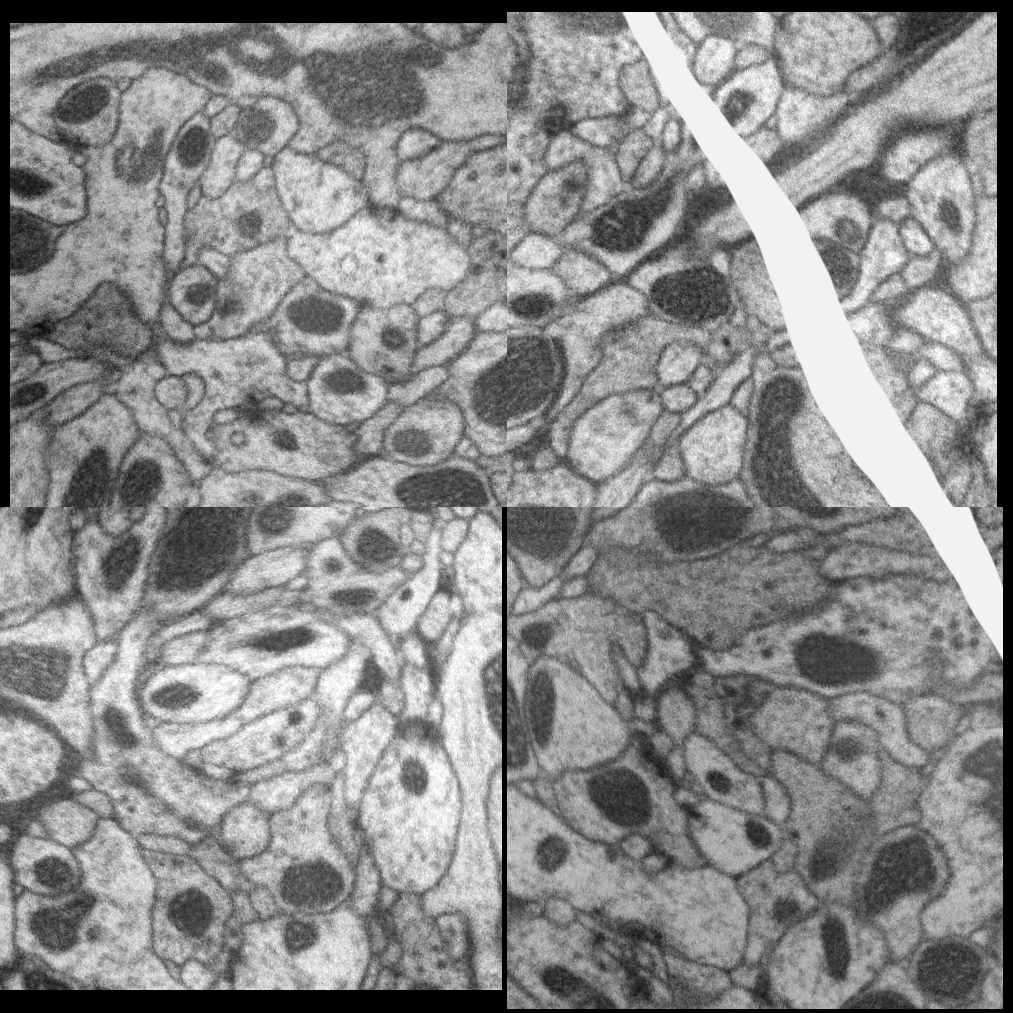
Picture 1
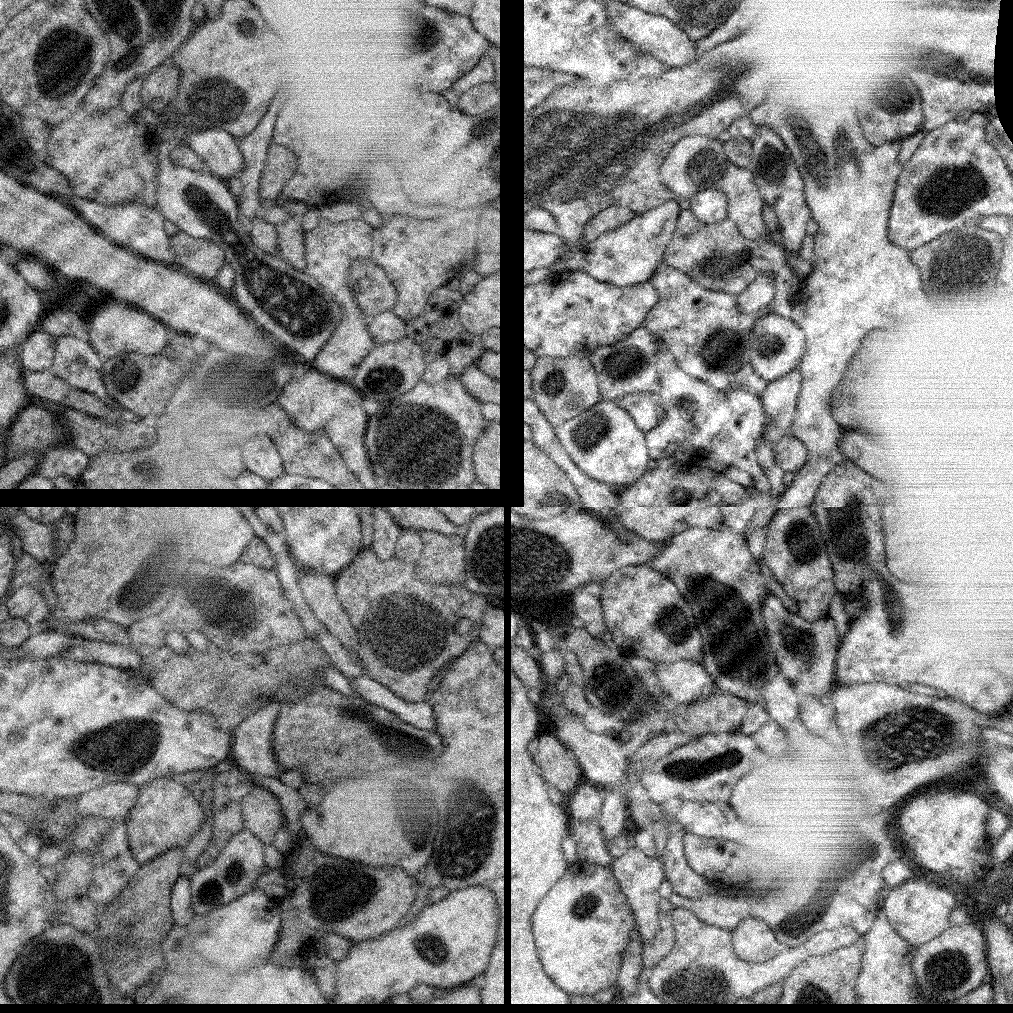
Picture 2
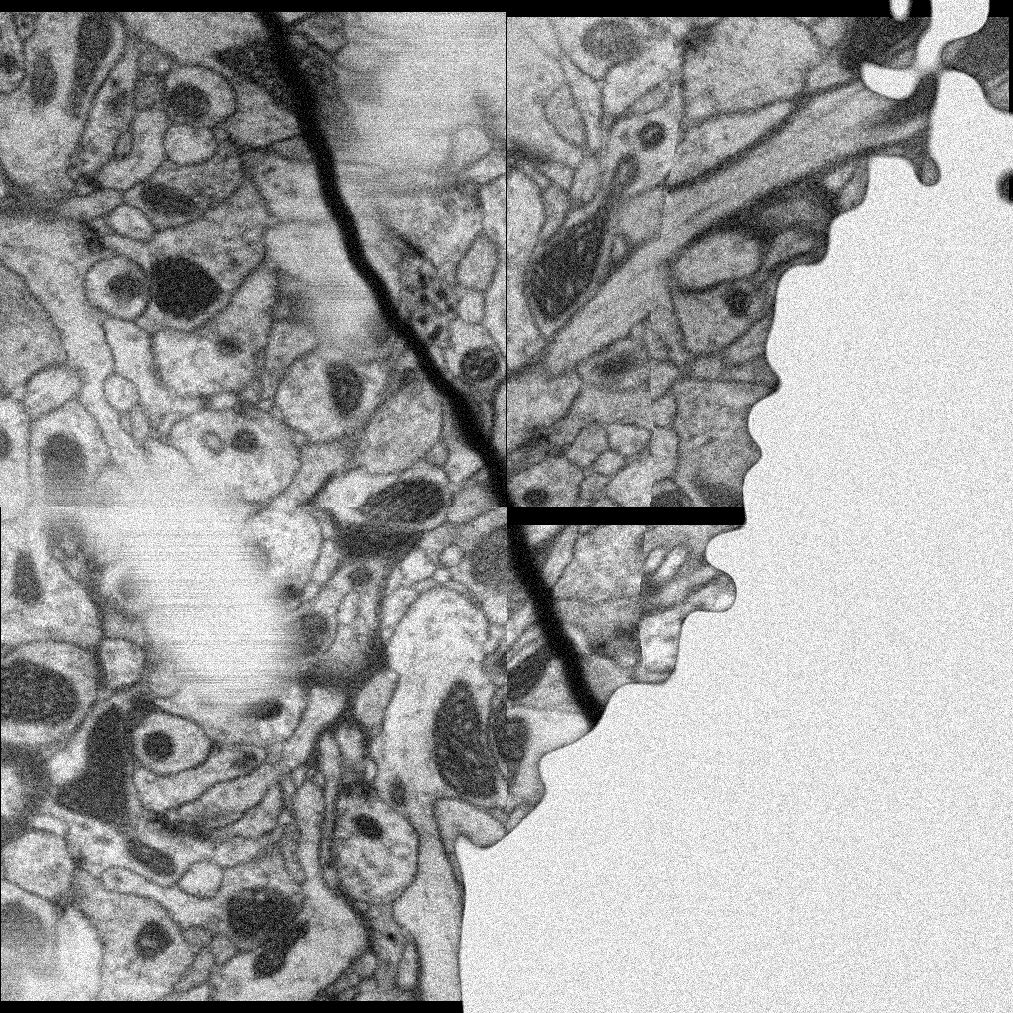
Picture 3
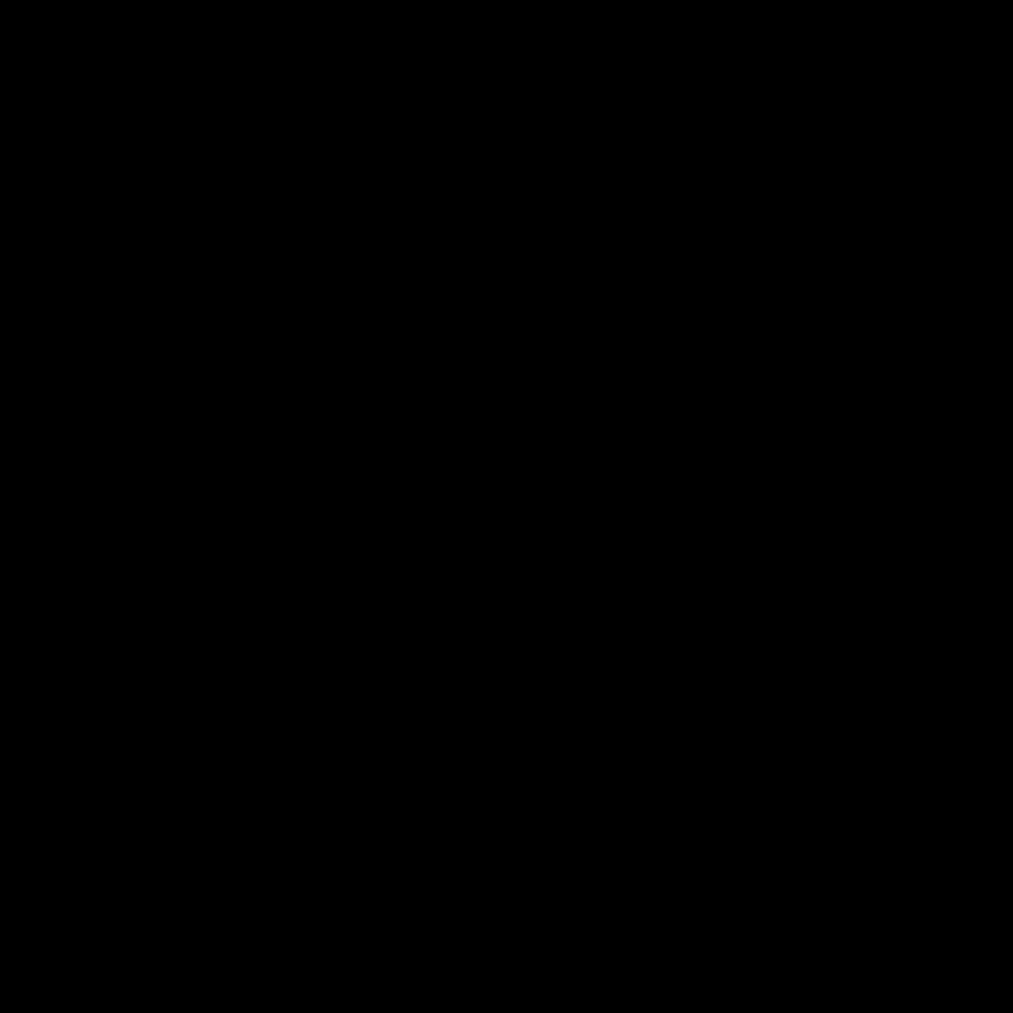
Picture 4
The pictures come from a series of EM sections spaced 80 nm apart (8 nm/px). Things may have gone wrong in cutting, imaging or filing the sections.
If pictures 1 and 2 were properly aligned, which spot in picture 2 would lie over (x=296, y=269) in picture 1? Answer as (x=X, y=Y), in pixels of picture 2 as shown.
(x=651, y=316)

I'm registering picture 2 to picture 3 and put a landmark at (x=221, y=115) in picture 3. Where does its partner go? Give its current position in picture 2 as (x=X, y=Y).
(x=681, y=179)

